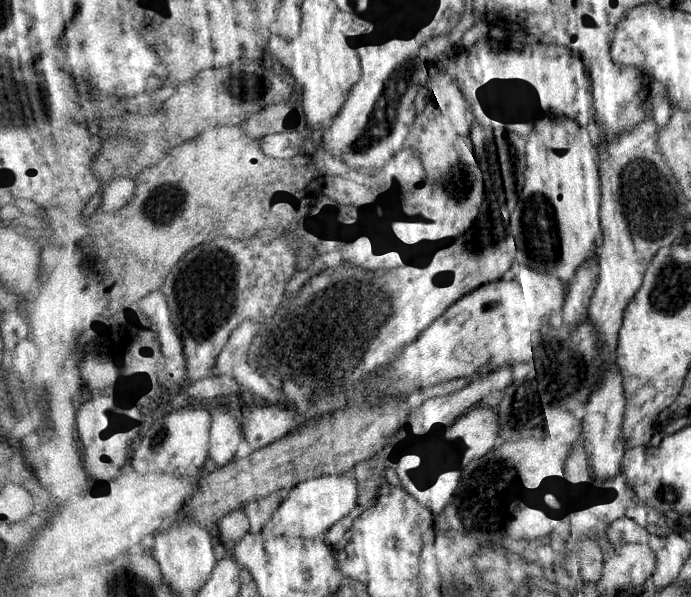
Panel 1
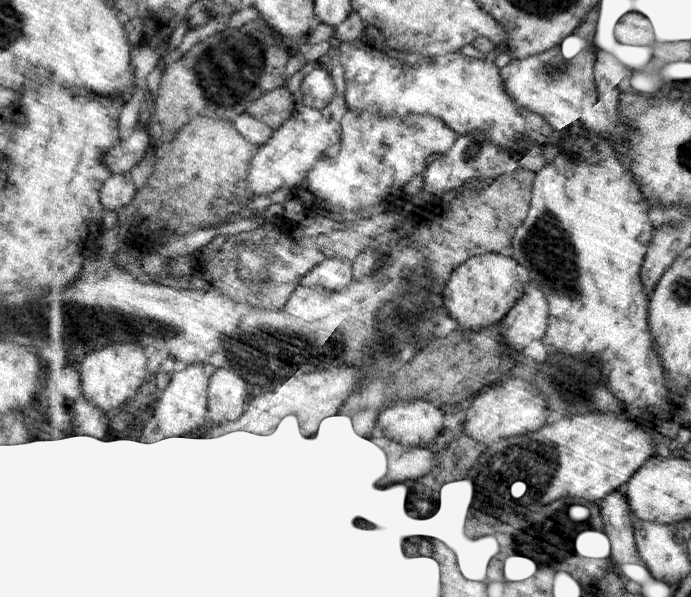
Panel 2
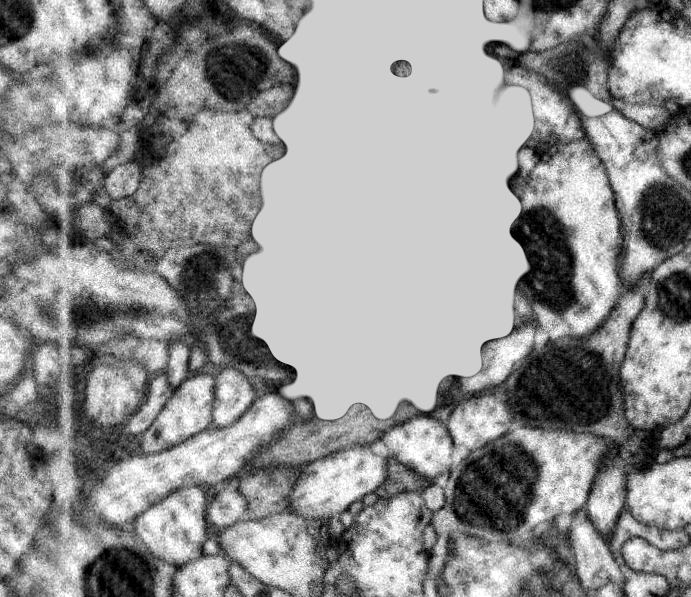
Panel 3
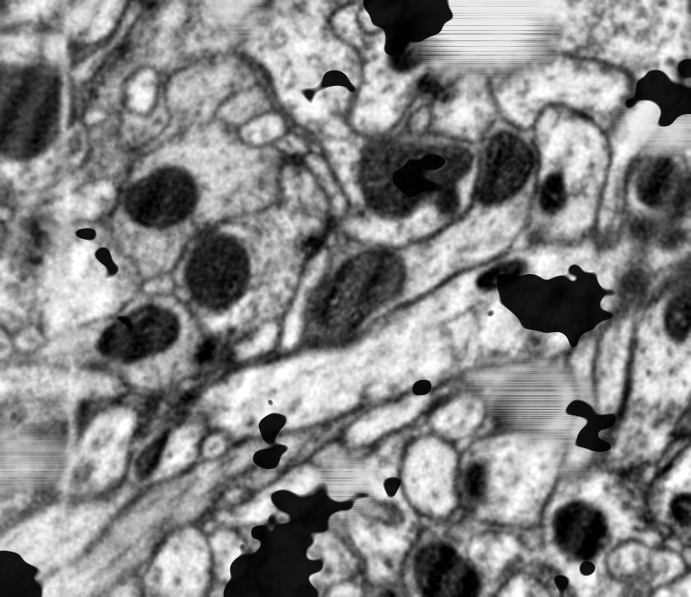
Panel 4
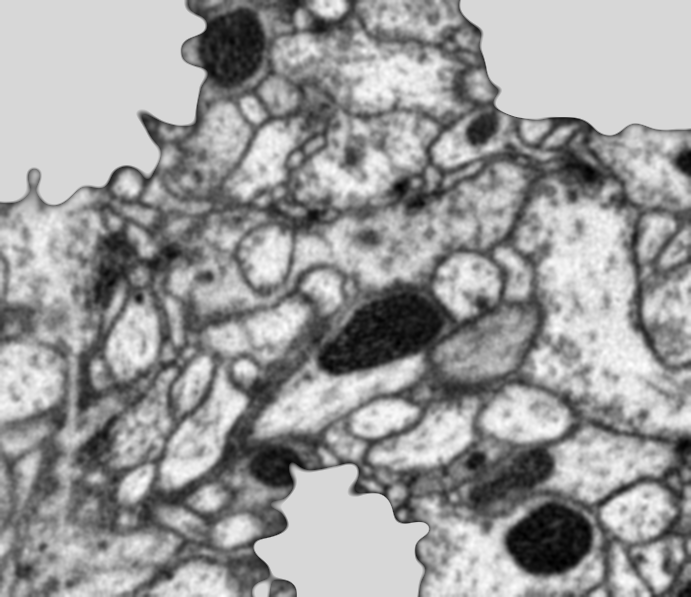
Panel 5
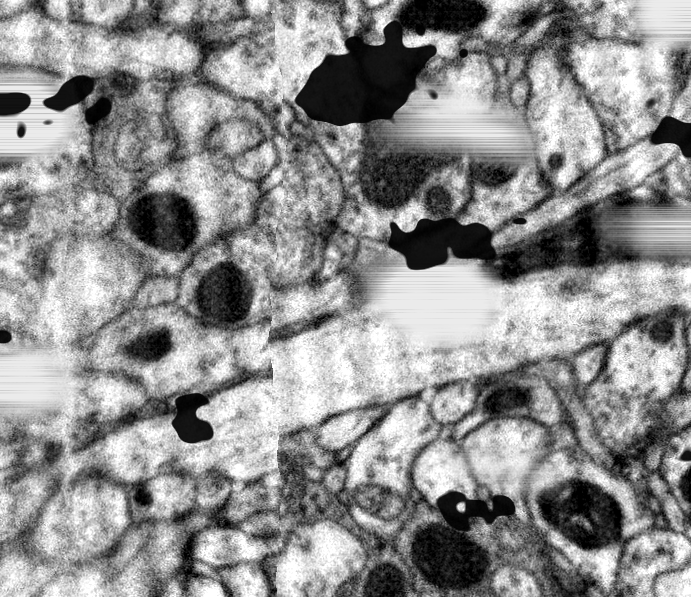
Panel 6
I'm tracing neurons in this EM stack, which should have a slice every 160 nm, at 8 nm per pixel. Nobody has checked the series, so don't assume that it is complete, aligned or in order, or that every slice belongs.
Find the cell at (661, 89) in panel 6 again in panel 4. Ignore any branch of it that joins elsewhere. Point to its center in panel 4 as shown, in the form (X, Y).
(602, 92)

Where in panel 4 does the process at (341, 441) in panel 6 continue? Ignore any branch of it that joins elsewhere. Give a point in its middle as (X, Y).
(368, 431)

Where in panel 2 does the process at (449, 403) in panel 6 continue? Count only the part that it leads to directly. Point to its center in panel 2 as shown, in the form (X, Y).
(515, 407)

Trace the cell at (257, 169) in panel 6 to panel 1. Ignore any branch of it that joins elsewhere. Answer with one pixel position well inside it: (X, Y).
(285, 145)

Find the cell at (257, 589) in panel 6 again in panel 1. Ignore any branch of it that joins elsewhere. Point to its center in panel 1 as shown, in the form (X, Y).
(221, 596)

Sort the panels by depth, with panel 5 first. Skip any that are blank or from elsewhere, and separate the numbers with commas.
5, 2, 3, 1, 4, 6

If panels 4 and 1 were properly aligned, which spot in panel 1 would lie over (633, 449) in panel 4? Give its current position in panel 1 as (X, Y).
(629, 427)

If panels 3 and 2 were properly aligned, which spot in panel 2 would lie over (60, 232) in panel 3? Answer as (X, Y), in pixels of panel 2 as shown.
(51, 241)

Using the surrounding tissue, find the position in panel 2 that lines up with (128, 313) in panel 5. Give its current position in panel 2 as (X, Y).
(115, 319)

